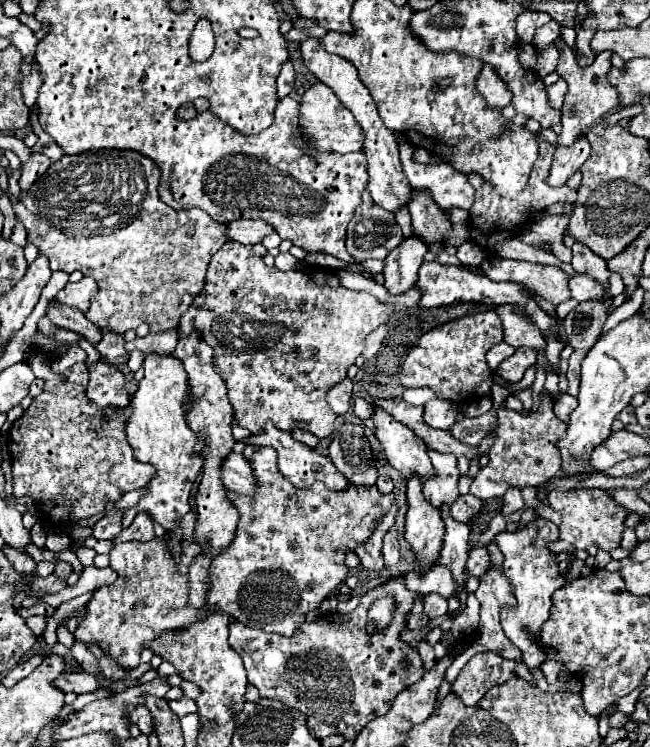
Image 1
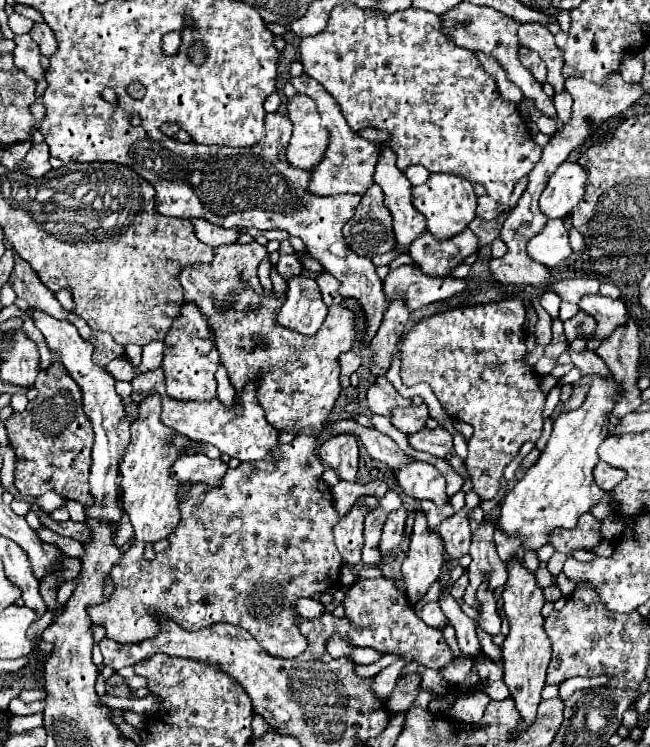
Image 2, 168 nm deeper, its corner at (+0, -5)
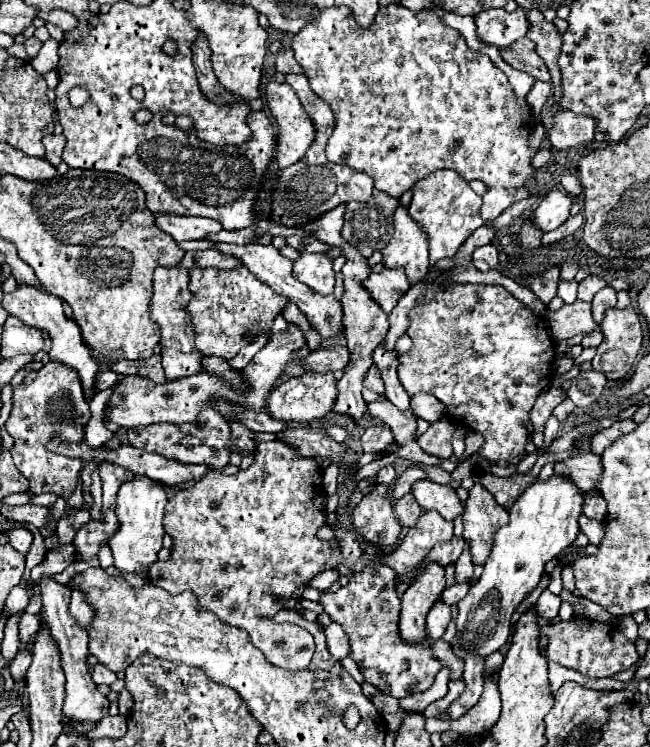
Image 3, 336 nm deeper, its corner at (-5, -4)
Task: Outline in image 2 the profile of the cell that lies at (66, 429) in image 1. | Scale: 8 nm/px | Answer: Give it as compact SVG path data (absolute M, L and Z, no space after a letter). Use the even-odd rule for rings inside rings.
M51 363L47 371L41 371L37 375L35 389L37 389L37 397L27 403L27 409L21 413L13 413L5 423L9 445L15 449L15 487L21 495L43 495L47 491L55 491L63 499L73 499L87 507L87 503L91 503L87 479L91 465L93 431L91 431L91 421L83 413L79 385L63 371L61 363Z

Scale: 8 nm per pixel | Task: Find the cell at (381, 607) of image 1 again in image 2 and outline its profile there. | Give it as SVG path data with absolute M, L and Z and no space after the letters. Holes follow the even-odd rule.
M359 579L345 589L343 599L345 617L351 623L347 637L355 647L371 647L381 655L395 653L403 661L415 661L429 669L445 667L453 655L447 647L441 631L427 627L411 607L407 607L407 599L403 599L403 591L399 591L391 579Z

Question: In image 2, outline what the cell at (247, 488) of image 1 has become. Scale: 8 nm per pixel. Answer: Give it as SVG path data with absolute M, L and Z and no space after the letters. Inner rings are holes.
M203 453L181 455L171 465L171 477L179 483L205 483L217 487L227 471L227 465L221 459L209 459Z

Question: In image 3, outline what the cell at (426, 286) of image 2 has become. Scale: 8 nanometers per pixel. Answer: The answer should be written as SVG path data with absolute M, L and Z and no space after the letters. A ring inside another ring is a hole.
M384 268L382 272L372 272L364 286L370 290L372 298L380 304L380 308L390 314L392 308L398 304L398 300L406 294L406 290L410 288L408 276L404 274L404 270L390 270Z

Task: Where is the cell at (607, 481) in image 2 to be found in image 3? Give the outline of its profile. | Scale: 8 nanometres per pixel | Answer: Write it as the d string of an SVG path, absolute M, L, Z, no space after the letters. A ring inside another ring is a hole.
M582 454L568 462L558 462L554 466L554 472L556 470L558 474L568 474L568 478L584 490L598 490L602 478L602 458L598 454Z

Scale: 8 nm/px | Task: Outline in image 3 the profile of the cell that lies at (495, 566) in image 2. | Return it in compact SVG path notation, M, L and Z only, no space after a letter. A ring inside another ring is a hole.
M476 482L470 490L462 518L464 538L468 540L472 562L484 564L492 548L494 530L508 524L508 510L500 506L482 484Z

